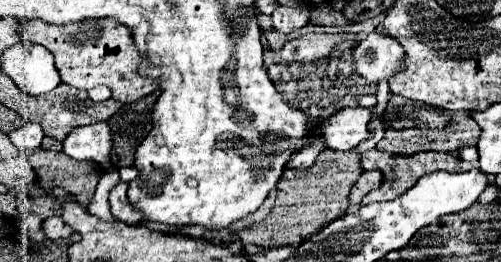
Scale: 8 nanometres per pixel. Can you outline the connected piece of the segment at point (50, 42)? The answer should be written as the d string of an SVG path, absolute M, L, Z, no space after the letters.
M99 18L99 20L85 20L85 22L77 22L77 24L67 24L67 26L53 26L45 20L25 20L25 22L19 22L17 26L17 32L21 36L23 42L33 42L33 44L41 44L41 46L47 46L51 50L51 54L55 56L55 68L59 70L59 76L61 76L61 82L63 84L69 84L73 88L83 88L83 90L91 90L95 88L97 84L105 84L111 88L113 92L113 98L119 100L119 102L137 102L139 98L155 92L159 88L159 82L157 80L151 80L147 76L141 76L137 72L139 68L139 50L133 42L133 34L131 30L121 24L119 20L115 18Z

